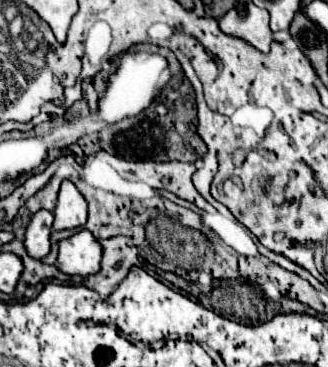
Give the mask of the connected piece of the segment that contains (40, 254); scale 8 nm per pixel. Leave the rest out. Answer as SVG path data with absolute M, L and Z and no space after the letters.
M38 211L26 229L26 251L34 259L44 259L50 253L50 233L54 215L50 211Z

